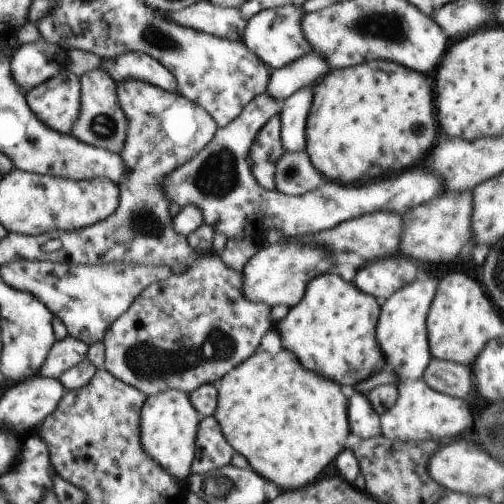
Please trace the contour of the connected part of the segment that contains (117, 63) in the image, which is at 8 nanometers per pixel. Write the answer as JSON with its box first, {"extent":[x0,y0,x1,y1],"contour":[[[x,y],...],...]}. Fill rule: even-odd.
{"extent":[100,52,177,93],"contour":[[[127,52],[116,58],[101,58],[100,68],[116,83],[140,80],[140,82],[147,82],[164,89],[166,92],[176,93],[177,82],[174,74],[166,66],[162,66],[158,60],[142,52]]]}

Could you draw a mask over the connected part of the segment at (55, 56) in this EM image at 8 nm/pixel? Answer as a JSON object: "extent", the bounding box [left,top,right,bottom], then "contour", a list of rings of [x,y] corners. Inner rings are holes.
{"extent":[12,38,68,92],"contour":[[[43,38],[20,45],[12,56],[12,78],[24,92],[58,76],[62,63],[68,58],[65,49]]]}

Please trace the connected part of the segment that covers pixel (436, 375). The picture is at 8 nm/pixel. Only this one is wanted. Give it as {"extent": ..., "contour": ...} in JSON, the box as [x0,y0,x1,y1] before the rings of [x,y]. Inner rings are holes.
{"extent":[422,357,472,400],"contour":[[[432,357],[422,378],[426,384],[442,394],[465,400],[472,390],[472,373],[469,366]]]}

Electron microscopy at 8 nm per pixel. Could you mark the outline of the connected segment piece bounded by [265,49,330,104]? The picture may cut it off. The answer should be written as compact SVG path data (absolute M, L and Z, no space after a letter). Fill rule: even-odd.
M311 50L308 54L298 60L274 69L271 72L271 79L268 82L268 90L272 98L281 104L298 90L306 86L314 86L321 78L330 72L326 60L316 52Z

